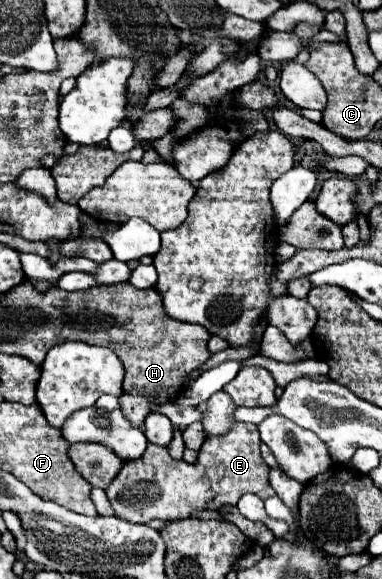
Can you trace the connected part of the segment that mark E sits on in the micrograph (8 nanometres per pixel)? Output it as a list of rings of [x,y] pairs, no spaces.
[[[239,423],[229,431],[229,435],[205,439],[203,445],[205,447],[201,447],[199,461],[193,465],[173,461],[165,447],[153,443],[149,443],[141,459],[125,461],[117,477],[105,489],[115,517],[131,523],[149,523],[153,519],[175,521],[187,519],[193,511],[217,511],[223,503],[237,505],[243,493],[253,493],[259,499],[275,495],[269,483],[271,469],[261,457],[257,425]]]

